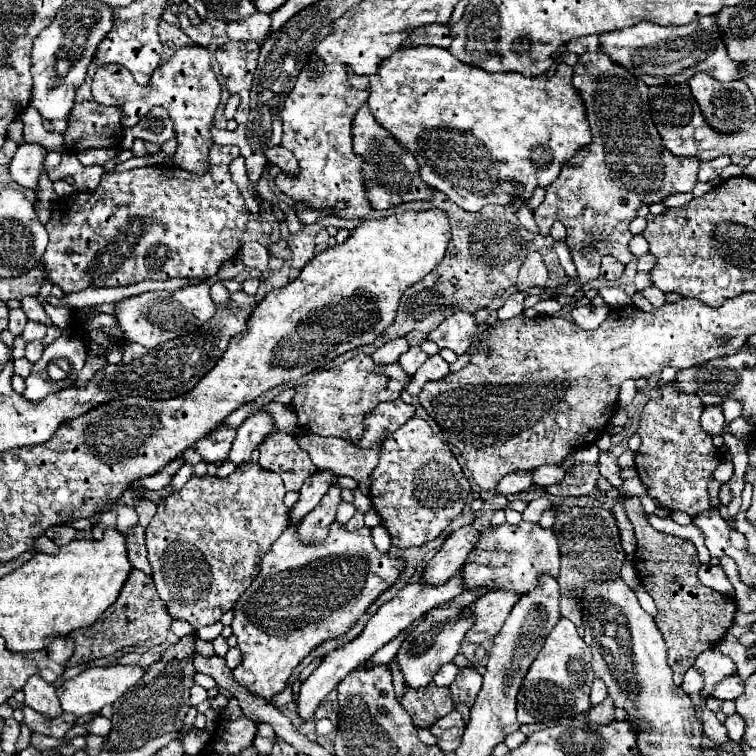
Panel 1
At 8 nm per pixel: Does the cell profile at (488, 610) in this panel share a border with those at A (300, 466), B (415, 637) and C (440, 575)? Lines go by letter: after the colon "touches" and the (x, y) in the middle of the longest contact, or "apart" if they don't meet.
A: apart
B: touches (473, 623)
C: apart

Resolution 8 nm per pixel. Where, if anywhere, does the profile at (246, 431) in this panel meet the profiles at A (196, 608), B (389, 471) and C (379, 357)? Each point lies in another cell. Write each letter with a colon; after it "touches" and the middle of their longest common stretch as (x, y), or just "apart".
A: touches (242, 462)
B: apart
C: apart

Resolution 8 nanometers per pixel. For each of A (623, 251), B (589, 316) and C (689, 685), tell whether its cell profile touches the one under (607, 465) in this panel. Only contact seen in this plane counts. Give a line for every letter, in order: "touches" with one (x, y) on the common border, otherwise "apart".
A: apart
B: apart
C: touches (684, 675)

